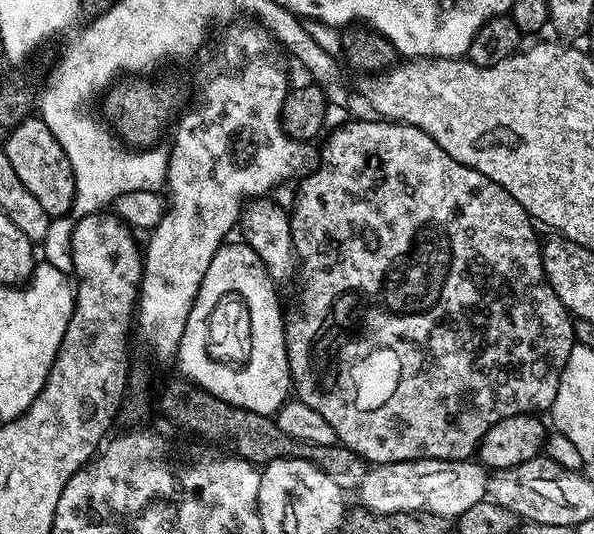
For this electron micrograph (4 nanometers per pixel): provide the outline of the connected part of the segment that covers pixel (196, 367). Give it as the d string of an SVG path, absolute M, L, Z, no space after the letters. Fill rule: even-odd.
M237 241L225 242L214 253L214 261L210 261L210 269L206 269L206 277L202 277L200 291L196 295L196 304L190 309L190 317L186 321L184 330L183 349L176 352L175 362L180 362L179 373L185 380L196 384L200 389L208 391L213 397L222 402L229 403L230 406L240 407L242 410L250 410L254 413L275 416L282 404L289 398L290 388L284 383L284 374L288 372L287 349L284 345L284 326L286 315L280 312L280 295L277 284L273 283L272 278L268 276L268 270L262 265L258 253L250 249L247 243ZM228 296L236 296L243 299L250 313L250 357L248 362L239 368L237 375L224 375L226 371L225 364L218 363L214 359L208 358L208 345L203 338L202 332L206 324L212 317L212 308L220 302L221 299Z

